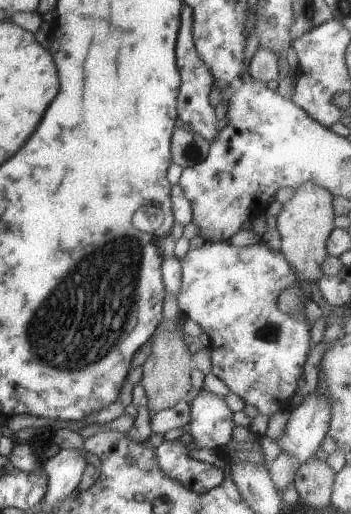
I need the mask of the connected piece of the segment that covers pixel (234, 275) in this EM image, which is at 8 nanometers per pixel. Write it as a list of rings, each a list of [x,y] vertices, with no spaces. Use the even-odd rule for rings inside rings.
[[[261,240],[255,244],[244,246],[239,248],[238,246],[233,246],[230,241],[224,242],[205,242],[192,251],[187,251],[182,258],[180,258],[179,263],[181,264],[181,279],[180,279],[180,290],[176,294],[176,302],[179,310],[179,315],[183,319],[193,320],[200,326],[204,334],[207,334],[209,338],[209,347],[211,350],[211,364],[210,373],[214,374],[216,378],[220,378],[226,388],[230,392],[236,394],[242,398],[244,403],[250,403],[254,408],[256,408],[259,414],[271,415],[274,412],[282,412],[290,410],[290,400],[296,392],[296,386],[298,384],[296,381],[302,376],[302,366],[306,362],[306,356],[308,356],[308,350],[310,350],[310,326],[304,318],[304,313],[300,312],[300,309],[296,310],[294,314],[284,314],[280,312],[277,307],[278,294],[286,288],[292,288],[296,286],[296,276],[292,272],[292,268],[288,266],[288,262],[284,260],[284,256],[278,249],[272,249],[264,244]]]

